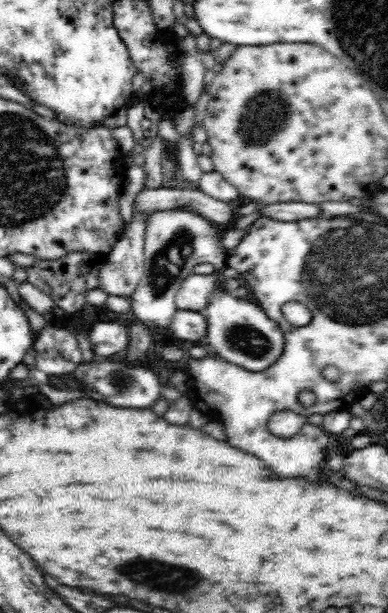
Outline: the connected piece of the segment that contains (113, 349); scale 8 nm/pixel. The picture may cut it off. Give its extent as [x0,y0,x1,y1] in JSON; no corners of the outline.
[91,323,131,359]

